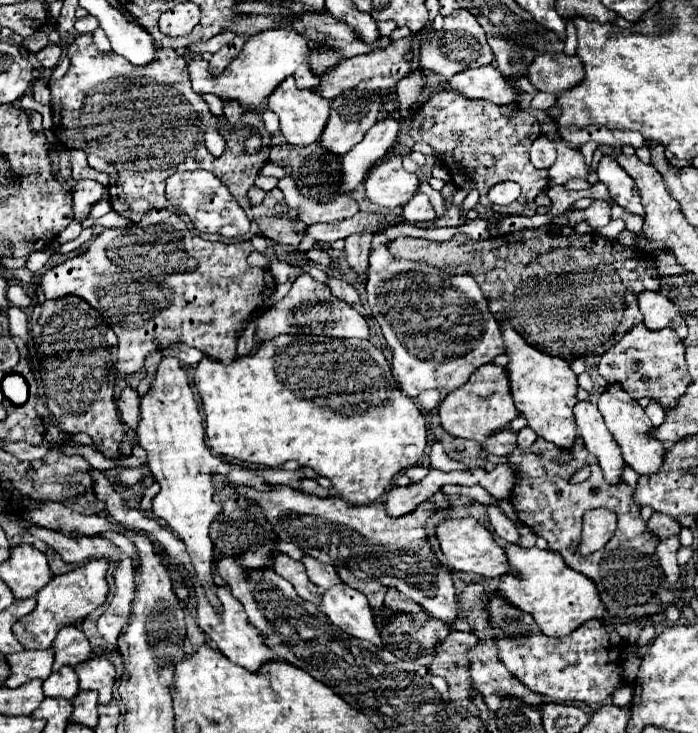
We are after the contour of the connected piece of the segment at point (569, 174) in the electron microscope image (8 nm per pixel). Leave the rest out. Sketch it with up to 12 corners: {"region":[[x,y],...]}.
{"region":[[563,140],[555,142],[557,160],[549,168],[555,184],[569,178],[585,178],[583,154],[569,148]]}

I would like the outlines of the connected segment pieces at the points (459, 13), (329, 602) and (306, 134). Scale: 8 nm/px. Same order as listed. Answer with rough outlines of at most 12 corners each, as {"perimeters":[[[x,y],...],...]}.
{"perimeters":[[[463,8],[419,50],[447,78],[493,62],[485,30]],[[339,582],[319,608],[347,634],[383,646],[369,602]],[[293,76],[267,106],[287,142],[307,146],[321,136],[329,100],[299,90]]]}

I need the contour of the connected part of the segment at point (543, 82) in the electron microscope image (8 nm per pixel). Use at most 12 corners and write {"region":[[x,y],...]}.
{"region":[[539,54],[529,82],[561,94],[583,80],[577,56]]}

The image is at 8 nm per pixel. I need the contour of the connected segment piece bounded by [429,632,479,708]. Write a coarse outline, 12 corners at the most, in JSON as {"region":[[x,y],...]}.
{"region":[[449,632],[437,644],[429,672],[449,684],[455,704],[471,706],[465,652],[479,638]]}

